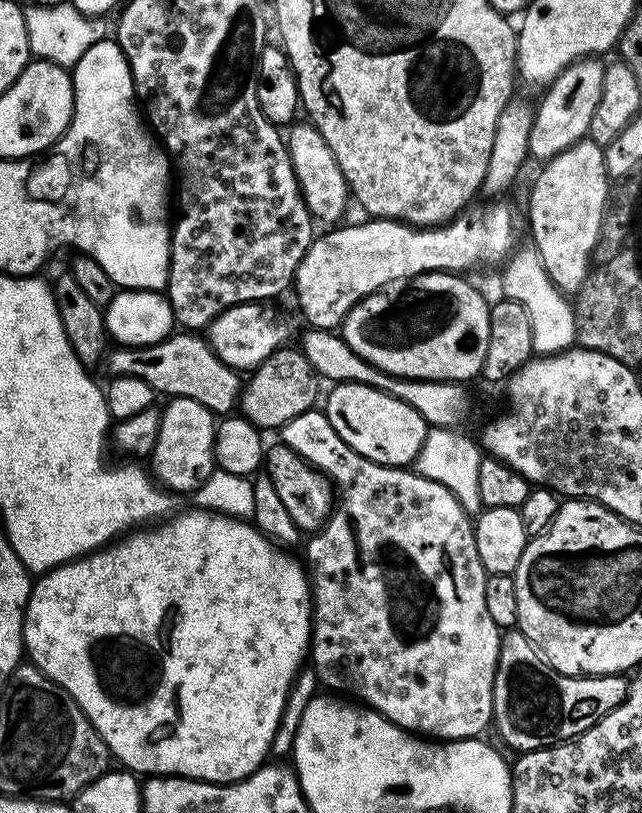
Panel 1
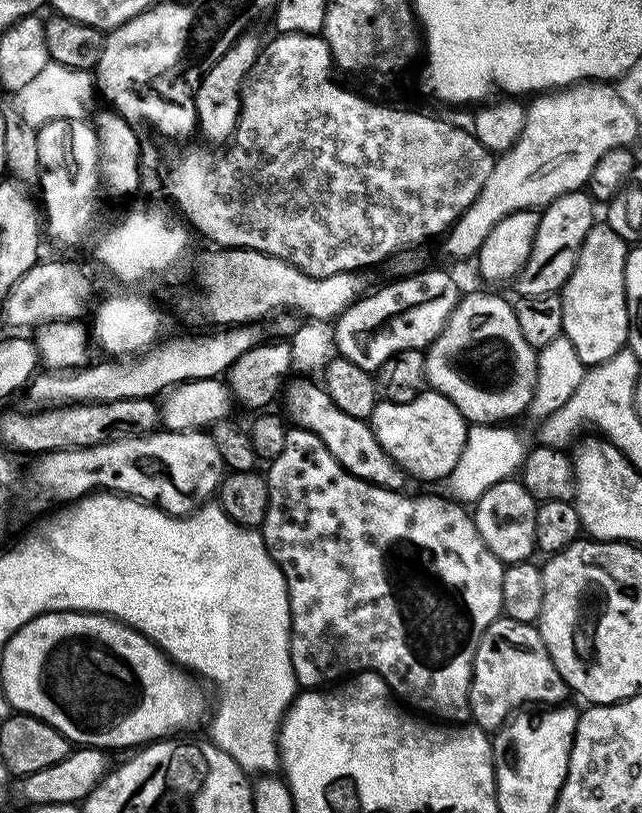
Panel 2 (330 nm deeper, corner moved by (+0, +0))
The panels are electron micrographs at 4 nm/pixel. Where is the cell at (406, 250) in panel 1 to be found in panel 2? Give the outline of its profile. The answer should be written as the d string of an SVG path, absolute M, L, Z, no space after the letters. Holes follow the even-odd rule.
M581 190L559 196L554 203L540 212L540 225L532 243L530 258L526 258L526 266L522 266L522 270L514 279L514 286L518 290L516 292L521 297L550 295L559 293L563 288L578 262L582 242L594 226L592 207L594 201L591 195Z

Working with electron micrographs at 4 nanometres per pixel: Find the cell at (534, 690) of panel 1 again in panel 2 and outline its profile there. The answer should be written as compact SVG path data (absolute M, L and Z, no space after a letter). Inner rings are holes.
M501 614L486 626L472 660L472 685L468 691L470 716L479 727L495 730L513 715L514 710L523 709L520 708L523 704L556 706L569 692L562 674L558 674L540 643L540 629L536 624L518 622Z

